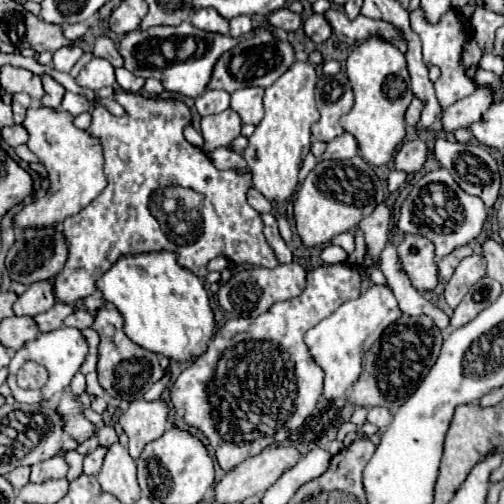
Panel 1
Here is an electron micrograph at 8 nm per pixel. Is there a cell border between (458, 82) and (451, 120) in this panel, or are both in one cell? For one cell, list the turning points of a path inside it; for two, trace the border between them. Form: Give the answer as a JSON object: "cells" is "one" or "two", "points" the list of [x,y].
{"cells":"two","points":[[443,110],[456,103],[456,101],[460,101],[460,99],[475,93],[477,85]]}

